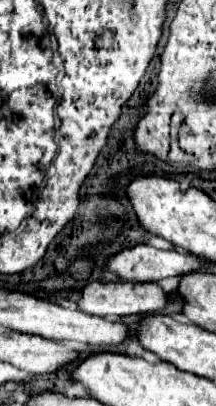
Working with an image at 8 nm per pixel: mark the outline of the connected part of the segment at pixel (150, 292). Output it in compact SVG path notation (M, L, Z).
M91 282L83 288L77 306L95 316L133 316L133 314L159 314L169 302L169 294L157 282Z

